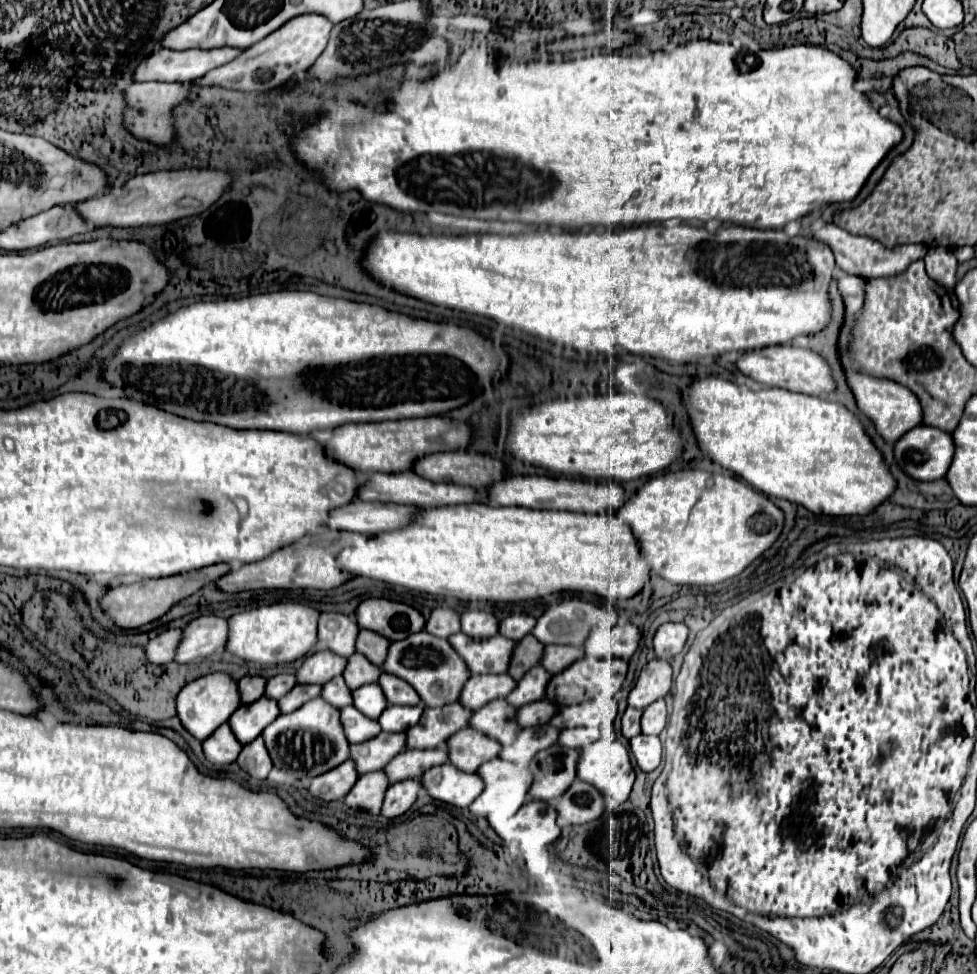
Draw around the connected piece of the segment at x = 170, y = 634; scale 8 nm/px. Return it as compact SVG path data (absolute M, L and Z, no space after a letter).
M166 630L146 644L146 656L154 664L168 664L174 660L176 646L180 644L182 630Z

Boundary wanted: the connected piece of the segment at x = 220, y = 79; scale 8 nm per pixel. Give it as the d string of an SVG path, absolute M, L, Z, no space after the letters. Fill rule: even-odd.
M304 14L288 20L282 28L260 40L258 44L246 48L240 58L234 58L232 62L210 70L204 74L204 78L198 78L196 82L190 82L194 86L224 86L226 90L236 90L236 92L260 92L268 90L272 86L278 86L280 82L286 82L298 72L304 72L326 48L328 38L330 38L332 22L328 22L320 14ZM268 70L272 74L268 74Z

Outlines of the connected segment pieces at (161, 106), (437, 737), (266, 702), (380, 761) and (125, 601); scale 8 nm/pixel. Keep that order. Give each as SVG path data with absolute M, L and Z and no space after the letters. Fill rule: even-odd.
M142 82L132 84L124 90L124 100L128 108L124 110L124 126L136 140L146 140L156 146L170 146L176 136L176 126L172 126L172 110L176 102L188 98L188 88L182 82Z
M460 702L444 708L426 708L420 722L406 732L406 746L420 750L444 746L452 734L468 726L468 716L472 716L472 710L464 710Z
M260 698L258 702L252 702L248 706L240 706L228 724L232 726L232 732L240 740L240 744L252 742L256 736L262 734L262 730L274 722L280 716L278 702L272 698Z
M380 732L372 740L366 740L362 744L352 744L350 758L356 762L358 774L382 770L396 754L406 750L404 738L406 738L406 734Z
M194 570L194 572L176 574L170 578L156 578L156 580L164 580L164 582L142 580L136 584L116 586L116 588L108 590L106 596L102 598L102 610L108 612L114 618L114 622L122 628L138 628L138 626L144 626L144 624L150 624L150 622L162 618L174 604L192 596L194 592L198 592L200 588L204 588L210 582L206 578L206 570ZM192 578L196 578L196 580L192 580Z

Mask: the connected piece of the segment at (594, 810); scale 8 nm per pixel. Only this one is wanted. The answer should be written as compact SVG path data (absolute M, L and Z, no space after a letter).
M578 778L556 802L560 824L586 824L598 820L606 810L606 800L600 790Z

